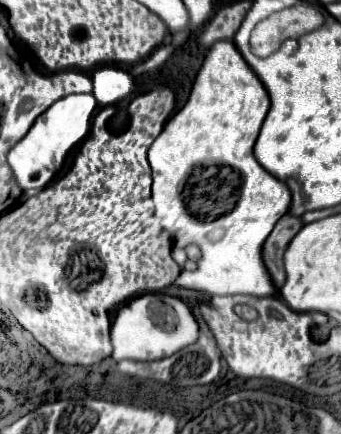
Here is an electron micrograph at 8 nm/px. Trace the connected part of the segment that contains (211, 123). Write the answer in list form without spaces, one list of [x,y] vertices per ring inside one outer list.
[[[218,41],[208,51],[188,101],[168,119],[162,133],[148,149],[148,161],[154,175],[152,199],[156,203],[156,217],[170,233],[174,245],[198,245],[202,249],[198,271],[184,271],[176,279],[178,287],[192,289],[208,297],[234,293],[256,297],[274,295],[276,289],[262,261],[262,243],[272,233],[274,225],[290,211],[292,193],[288,185],[270,175],[252,153],[252,145],[256,143],[268,107],[270,99],[264,85],[248,67],[234,43]]]

